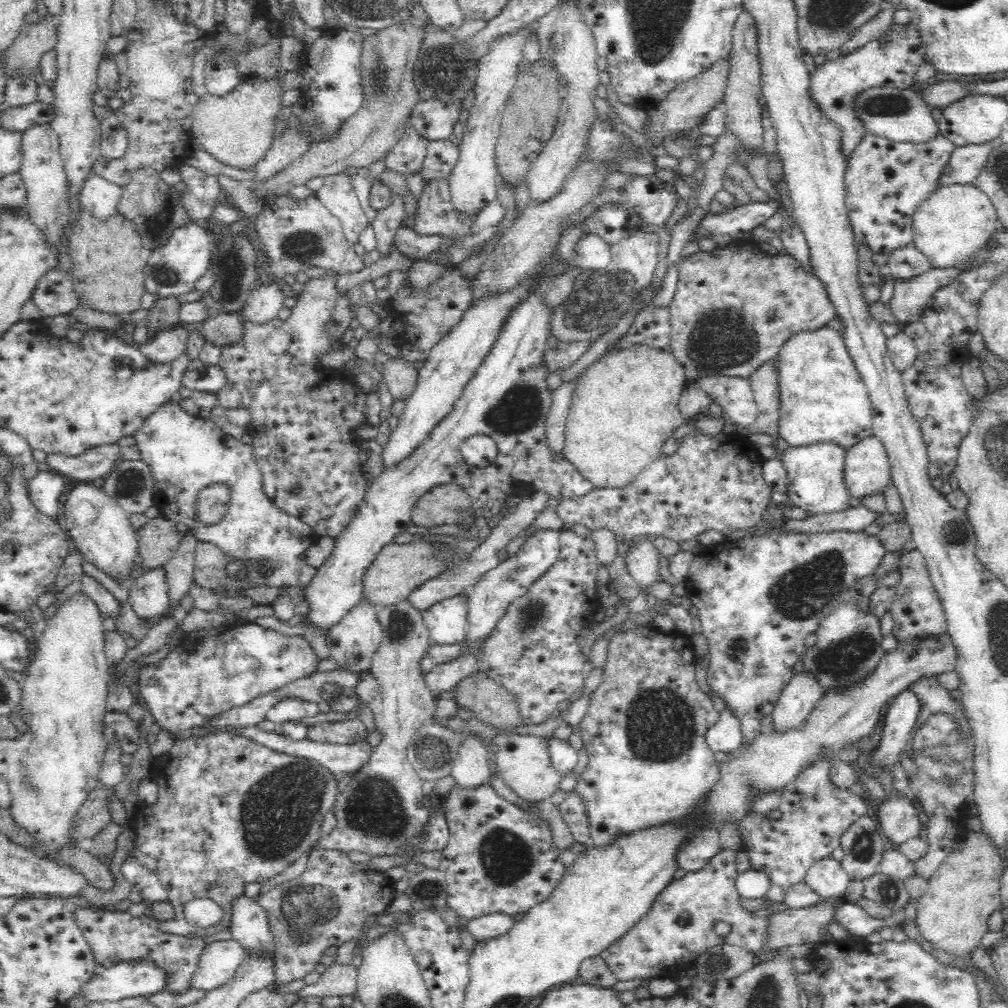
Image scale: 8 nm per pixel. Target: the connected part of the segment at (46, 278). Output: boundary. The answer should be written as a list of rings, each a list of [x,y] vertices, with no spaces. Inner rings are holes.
[[[55,266],[50,268],[44,276],[40,276],[31,300],[42,312],[42,318],[70,314],[78,306],[78,298],[73,288],[70,279],[66,279],[66,275]]]

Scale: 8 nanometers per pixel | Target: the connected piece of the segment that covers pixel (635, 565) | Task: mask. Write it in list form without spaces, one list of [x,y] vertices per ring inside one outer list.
[[[651,538],[634,540],[634,546],[628,549],[626,565],[634,581],[643,588],[657,583],[659,555]]]

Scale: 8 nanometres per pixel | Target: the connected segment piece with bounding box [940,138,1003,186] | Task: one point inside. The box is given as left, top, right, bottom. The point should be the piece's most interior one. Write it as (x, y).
(966, 162)

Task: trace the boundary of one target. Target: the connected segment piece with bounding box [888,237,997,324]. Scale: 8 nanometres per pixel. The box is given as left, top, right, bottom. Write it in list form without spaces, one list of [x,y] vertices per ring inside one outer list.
[[[991,237],[986,244],[982,244],[976,252],[972,252],[962,264],[956,264],[956,266],[948,266],[946,268],[936,268],[933,267],[922,274],[907,278],[907,279],[896,279],[894,281],[894,291],[893,297],[889,301],[889,308],[895,319],[902,323],[909,323],[922,314],[929,300],[933,298],[936,291],[939,291],[942,287],[952,284],[952,282],[957,281],[960,276],[967,273],[970,269],[975,269],[976,267],[981,267],[984,264],[990,253],[995,249],[997,245],[997,238]]]

